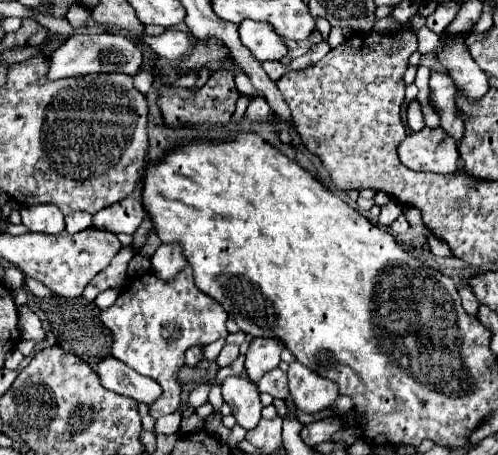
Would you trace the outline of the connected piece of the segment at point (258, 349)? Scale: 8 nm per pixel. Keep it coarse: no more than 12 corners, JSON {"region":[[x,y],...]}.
{"region":[[254,338],[246,352],[246,374],[258,382],[280,364],[284,342]]}

